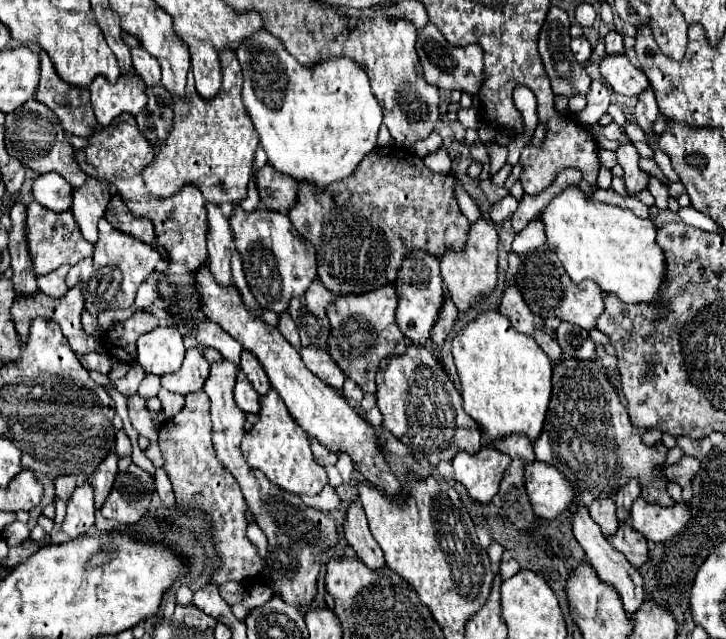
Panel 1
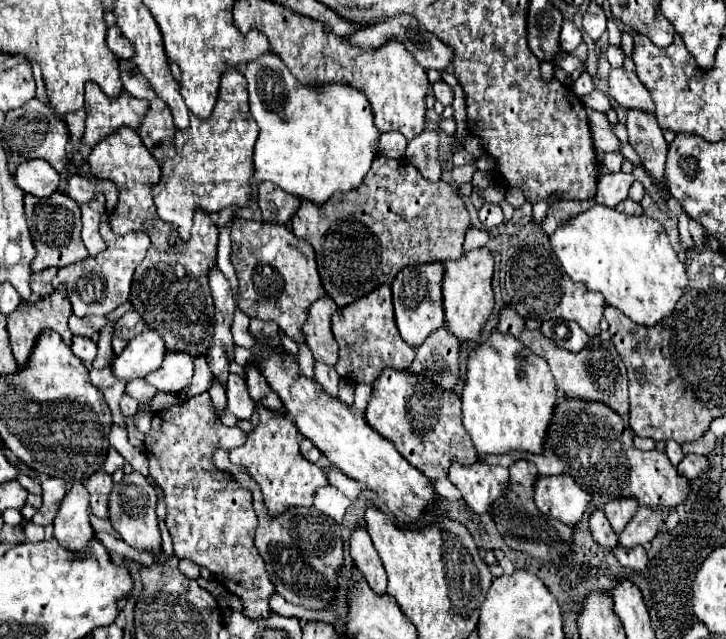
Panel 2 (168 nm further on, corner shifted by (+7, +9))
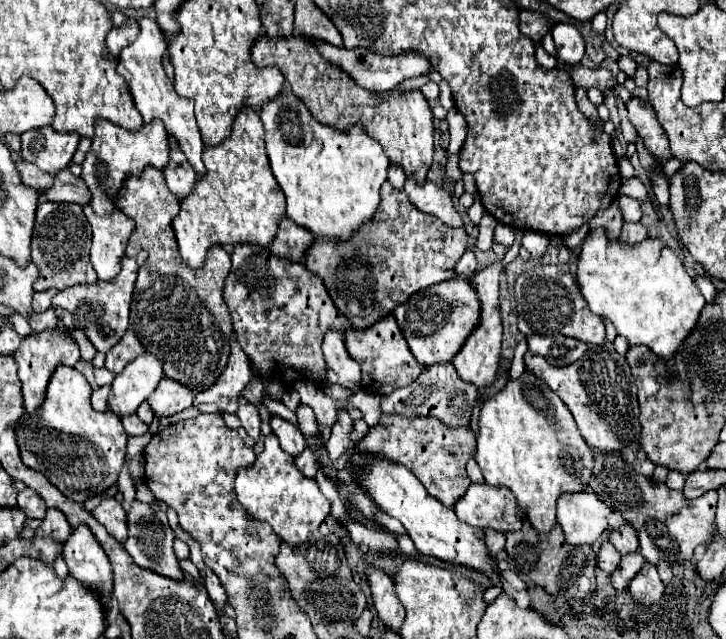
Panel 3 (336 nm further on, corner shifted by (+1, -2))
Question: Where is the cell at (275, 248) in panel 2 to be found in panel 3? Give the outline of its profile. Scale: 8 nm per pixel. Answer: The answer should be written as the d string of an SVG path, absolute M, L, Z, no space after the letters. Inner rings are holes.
M238 243L232 249L232 269L224 283L224 301L230 309L234 333L244 353L250 361L272 379L280 379L286 385L292 385L296 379L310 379L314 383L326 381L326 363L322 357L322 339L328 329L348 329L350 321L334 307L322 279L316 273L310 273L302 263L282 259L270 253L270 249L254 247L250 243Z

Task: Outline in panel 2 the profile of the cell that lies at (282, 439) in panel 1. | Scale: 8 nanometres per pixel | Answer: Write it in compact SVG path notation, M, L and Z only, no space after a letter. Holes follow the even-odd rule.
M258 406L256 410L260 414L260 422L254 428L254 432L248 434L246 444L230 450L230 462L240 464L246 470L246 474L260 486L268 516L274 518L286 512L288 508L298 508L298 506L310 508L316 490L328 486L326 476L322 474L318 464L308 462L300 454L298 444L302 438L298 436L296 424L288 416L276 414L264 406Z

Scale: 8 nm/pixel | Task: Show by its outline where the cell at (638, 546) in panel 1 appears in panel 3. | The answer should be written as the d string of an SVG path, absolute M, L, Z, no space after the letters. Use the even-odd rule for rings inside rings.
M646 563L638 571L638 575L630 581L628 589L634 595L634 599L638 599L642 605L656 603L664 593L664 585L662 585L662 581L658 577L658 571L652 563Z

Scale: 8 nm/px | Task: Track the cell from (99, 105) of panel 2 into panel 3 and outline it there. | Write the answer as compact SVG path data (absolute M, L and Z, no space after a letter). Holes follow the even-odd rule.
M96 119L94 127L96 133L92 137L92 147L81 165L81 178L92 193L92 201L84 207L84 213L92 225L92 265L98 273L98 279L112 279L120 271L124 245L134 231L134 221L126 217L120 209L114 209L112 200L128 175L140 175L146 165L162 169L168 163L168 133L160 119L152 119L136 131L126 131L124 127L118 127L108 119Z

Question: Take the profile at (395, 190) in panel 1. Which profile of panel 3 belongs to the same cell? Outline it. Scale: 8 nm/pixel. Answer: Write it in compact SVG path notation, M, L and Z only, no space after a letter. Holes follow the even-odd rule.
M388 181L382 185L380 197L382 201L374 213L374 219L366 221L350 239L336 243L332 239L316 239L312 247L308 247L310 251L306 251L304 257L304 265L312 273L322 277L334 305L338 307L338 311L342 311L342 315L348 317L348 321L356 329L370 327L372 323L394 311L398 303L404 303L412 293L454 279L456 263L468 247L468 235L464 227L450 227L442 223L438 217L420 211L414 203L410 203L404 191L394 189Z

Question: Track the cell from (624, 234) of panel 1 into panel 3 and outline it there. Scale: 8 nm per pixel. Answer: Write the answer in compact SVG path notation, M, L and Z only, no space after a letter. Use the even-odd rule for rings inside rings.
M604 227L590 231L584 239L576 259L576 281L592 313L612 321L630 345L646 345L664 359L678 351L706 305L680 257L666 243L650 237L636 245L612 241Z

